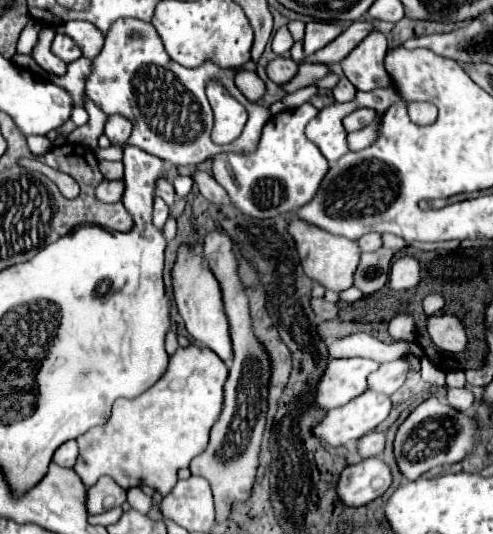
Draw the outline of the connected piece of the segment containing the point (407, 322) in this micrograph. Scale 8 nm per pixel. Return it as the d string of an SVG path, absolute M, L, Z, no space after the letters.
M396 315L388 323L388 331L394 341L414 341L414 319L410 315Z

